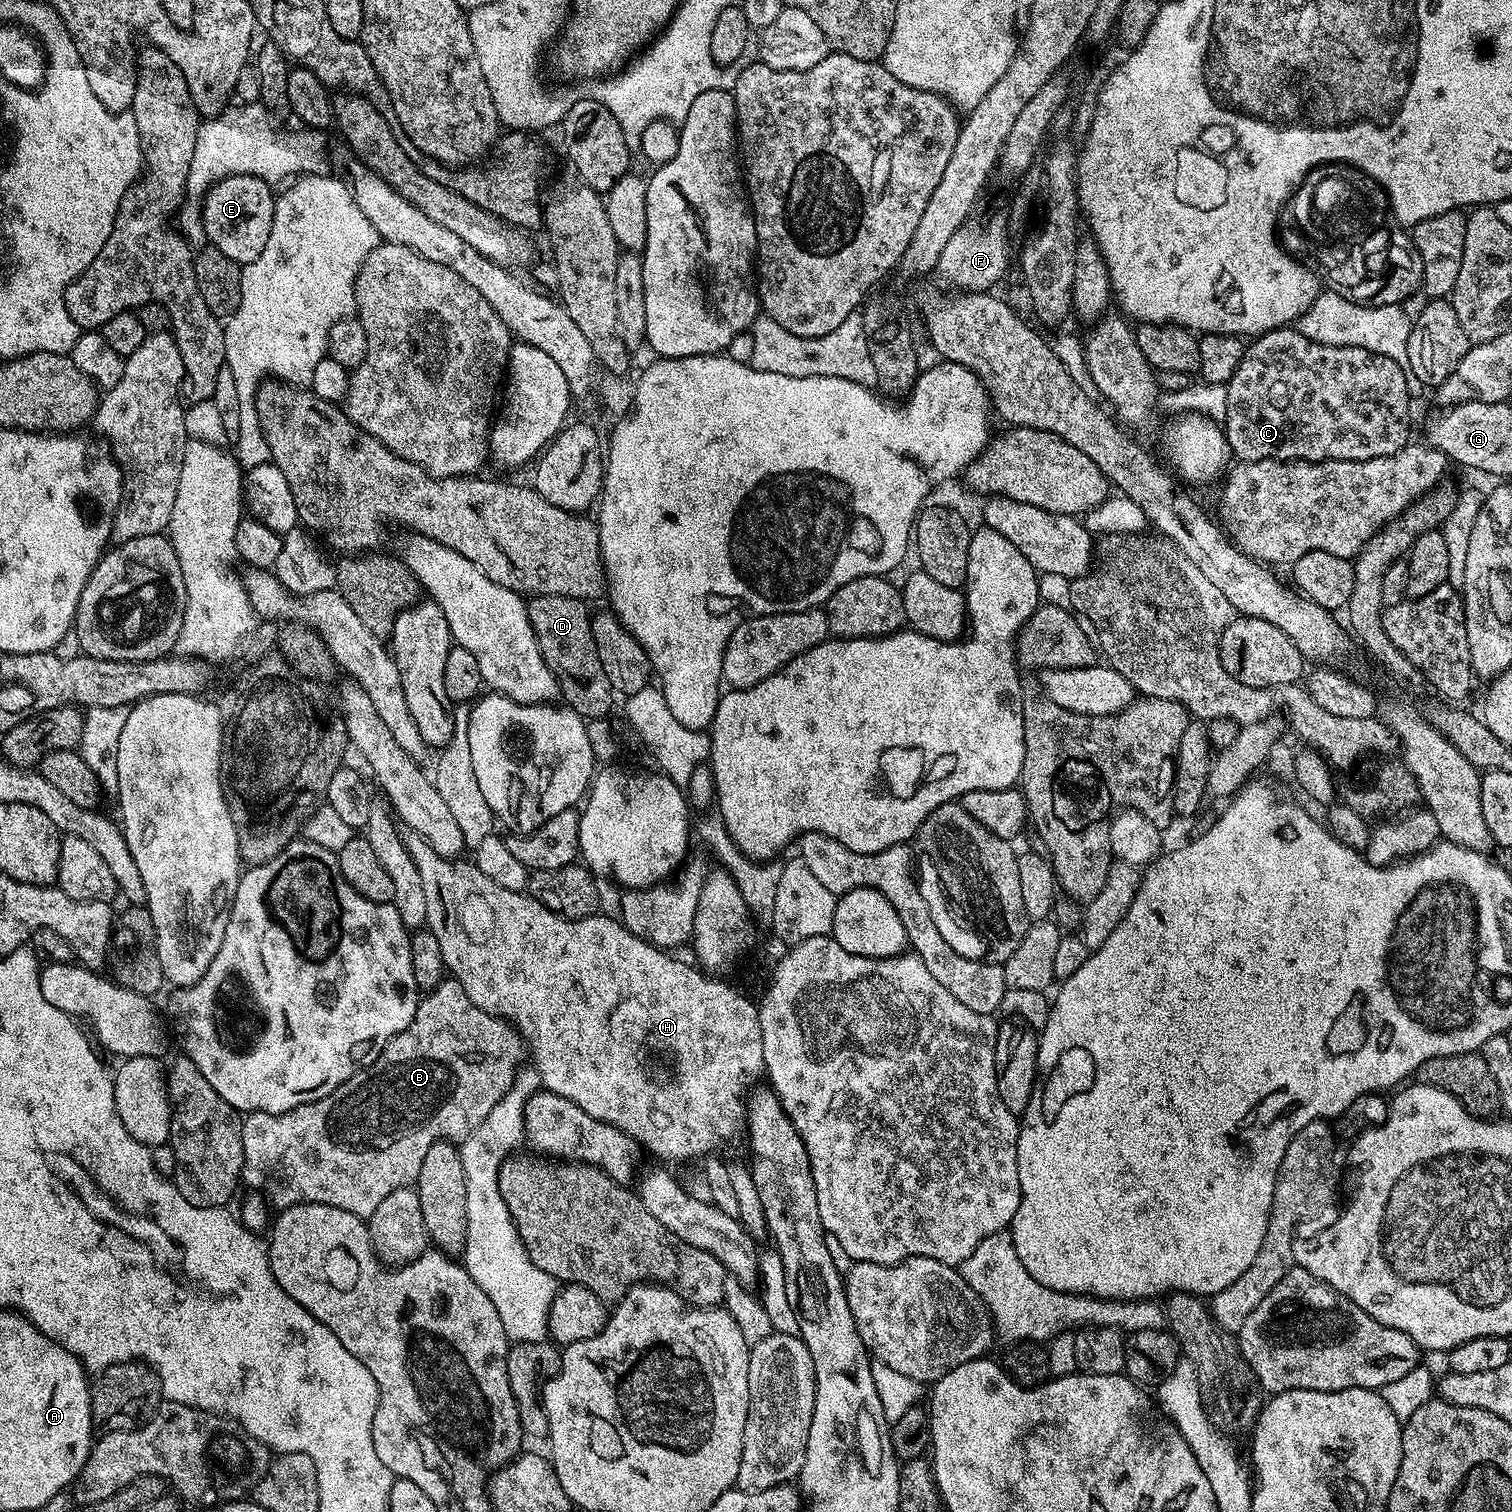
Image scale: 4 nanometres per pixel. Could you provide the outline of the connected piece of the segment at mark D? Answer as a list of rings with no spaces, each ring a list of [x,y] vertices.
[[[533,596],[527,601],[530,626],[534,626],[534,634],[538,638],[538,650],[542,650],[542,658],[546,658],[546,666],[556,675],[560,687],[560,696],[567,707],[573,708],[585,721],[604,720],[612,708],[614,693],[610,686],[610,678],[606,678],[606,670],[602,670],[602,661],[598,658],[598,646],[594,646],[592,633],[592,616],[588,612],[589,605],[582,600],[569,596]]]

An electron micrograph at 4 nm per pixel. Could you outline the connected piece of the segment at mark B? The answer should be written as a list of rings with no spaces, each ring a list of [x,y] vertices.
[[[445,978],[441,980],[437,988],[431,989],[425,996],[428,997],[425,1000],[423,997],[417,1003],[416,1013],[410,1026],[406,1026],[406,1030],[402,1030],[395,1038],[389,1040],[386,1047],[373,1058],[370,1064],[364,1065],[346,1082],[342,1082],[342,1086],[338,1086],[338,1090],[326,1094],[326,1098],[318,1098],[314,1102],[303,1104],[294,1110],[249,1112],[243,1117],[244,1168],[240,1172],[240,1179],[245,1189],[248,1187],[250,1188],[248,1190],[255,1190],[262,1194],[268,1204],[276,1210],[283,1210],[295,1204],[325,1204],[326,1206],[338,1206],[338,1210],[346,1210],[355,1216],[367,1218],[374,1214],[374,1210],[378,1210],[379,1204],[391,1192],[411,1188],[415,1185],[422,1170],[422,1158],[426,1158],[426,1150],[430,1150],[430,1146],[434,1146],[440,1140],[462,1142],[484,1121],[486,1114],[490,1114],[490,1110],[494,1110],[494,1106],[498,1106],[498,1102],[512,1084],[514,1073],[526,1060],[526,1045],[523,1038],[520,1037],[519,1030],[500,1016],[486,1014],[486,1010],[478,1010],[478,1006],[474,1006],[474,1002],[470,1002],[470,998],[466,998],[466,990],[462,990],[462,986],[457,980]]]

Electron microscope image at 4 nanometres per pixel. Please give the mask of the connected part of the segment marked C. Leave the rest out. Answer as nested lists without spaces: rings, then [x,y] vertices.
[[[1296,326],[1275,328],[1269,332],[1263,332],[1261,336],[1255,337],[1255,339],[1245,347],[1242,362],[1238,362],[1238,370],[1234,370],[1234,378],[1230,378],[1230,382],[1226,385],[1228,390],[1228,393],[1226,394],[1226,418],[1222,422],[1224,436],[1228,440],[1228,447],[1231,455],[1240,462],[1251,462],[1253,460],[1309,460],[1310,462],[1318,462],[1319,460],[1369,460],[1370,458],[1389,456],[1398,450],[1402,450],[1408,443],[1410,443],[1410,436],[1408,436],[1408,415],[1412,412],[1412,400],[1408,397],[1408,380],[1410,384],[1410,376],[1406,369],[1402,366],[1398,366],[1398,362],[1394,362],[1394,358],[1386,358],[1386,354],[1374,354],[1370,350],[1362,350],[1358,346],[1330,346],[1329,344],[1316,344],[1310,338],[1306,338],[1301,334],[1299,327]]]

